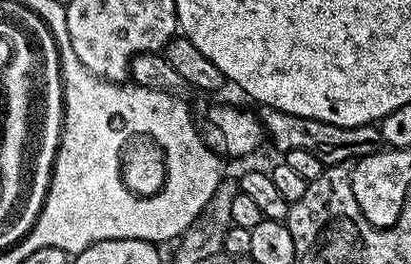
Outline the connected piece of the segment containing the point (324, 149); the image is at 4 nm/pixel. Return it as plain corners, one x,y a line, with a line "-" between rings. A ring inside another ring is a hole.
266,106
258,109
257,115
263,122
264,133
269,137
269,144
285,154
289,150
309,150
321,158
324,166
329,164
347,164
379,151
384,147
383,135
375,124
361,126
333,126
329,122
321,122
313,118
301,118
297,114
289,114
285,110
277,110

